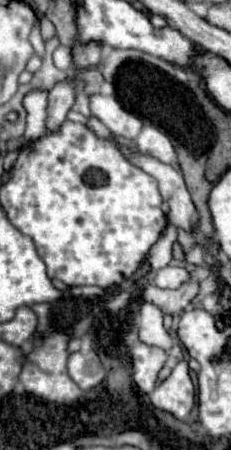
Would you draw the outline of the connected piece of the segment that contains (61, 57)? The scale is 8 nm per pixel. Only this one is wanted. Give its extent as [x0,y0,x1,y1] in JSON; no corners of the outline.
[53,46,71,70]

